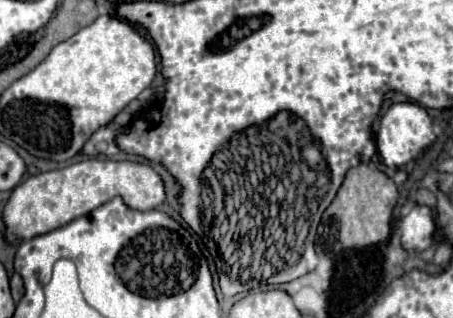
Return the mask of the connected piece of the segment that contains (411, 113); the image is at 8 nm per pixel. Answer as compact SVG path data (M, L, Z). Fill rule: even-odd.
M395 103L381 117L381 127L379 127L379 135L377 135L377 149L379 149L379 155L383 157L387 167L401 167L401 165L409 163L433 141L435 141L435 135L431 131L431 117L417 103Z

